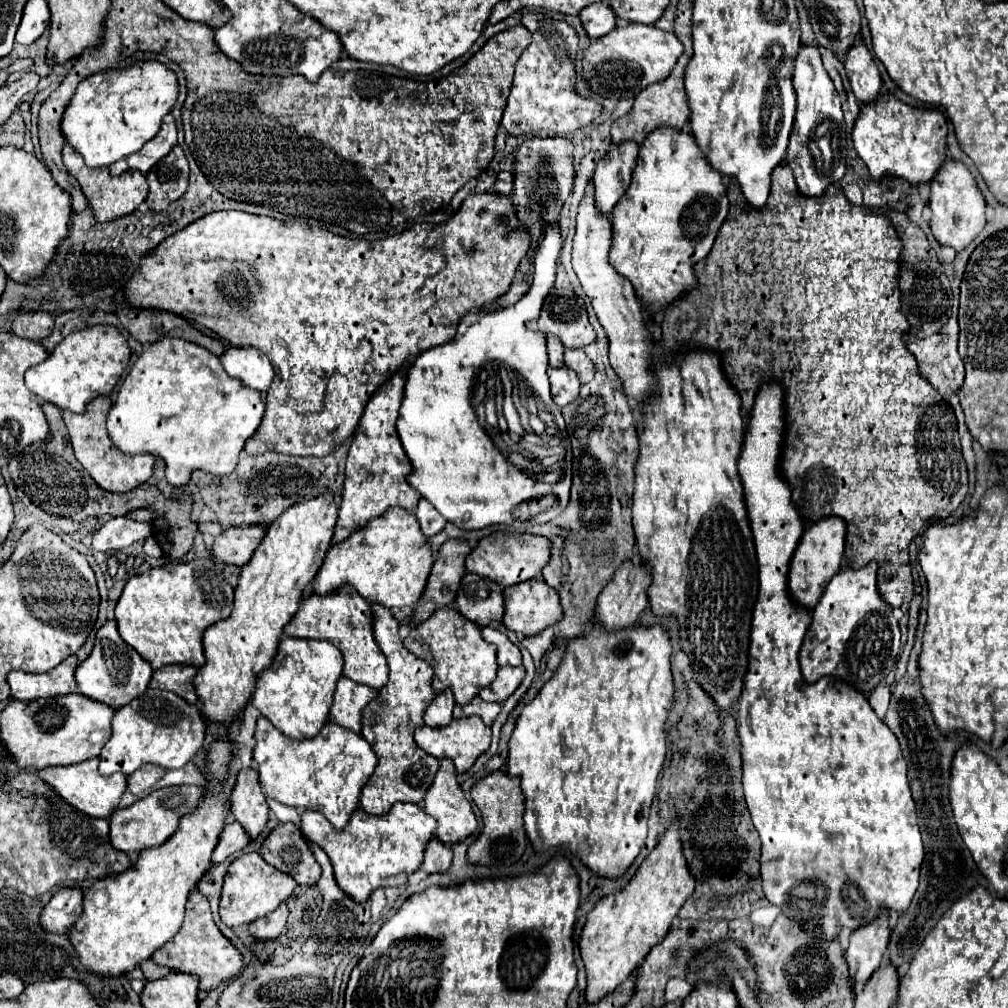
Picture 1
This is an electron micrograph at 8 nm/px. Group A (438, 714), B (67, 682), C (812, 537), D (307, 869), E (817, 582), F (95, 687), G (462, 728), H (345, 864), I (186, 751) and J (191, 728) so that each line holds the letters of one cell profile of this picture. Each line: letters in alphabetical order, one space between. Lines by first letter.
A
B
C E
D
F
G
H
I J

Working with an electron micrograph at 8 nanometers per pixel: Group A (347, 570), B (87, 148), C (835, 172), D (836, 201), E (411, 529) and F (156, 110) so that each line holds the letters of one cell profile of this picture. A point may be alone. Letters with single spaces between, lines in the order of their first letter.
A E
B F
C
D

